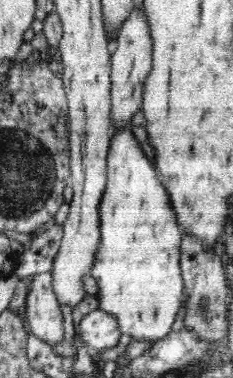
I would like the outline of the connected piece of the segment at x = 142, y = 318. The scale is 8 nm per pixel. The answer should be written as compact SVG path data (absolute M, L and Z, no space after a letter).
M131 120L124 128L118 128L118 132L114 130L110 140L107 183L99 208L101 239L90 273L98 285L99 310L114 316L120 333L127 334L134 341L145 340L152 348L171 334L172 324L185 296L180 260L183 232L153 163L142 152L140 142L132 134L130 126Z

